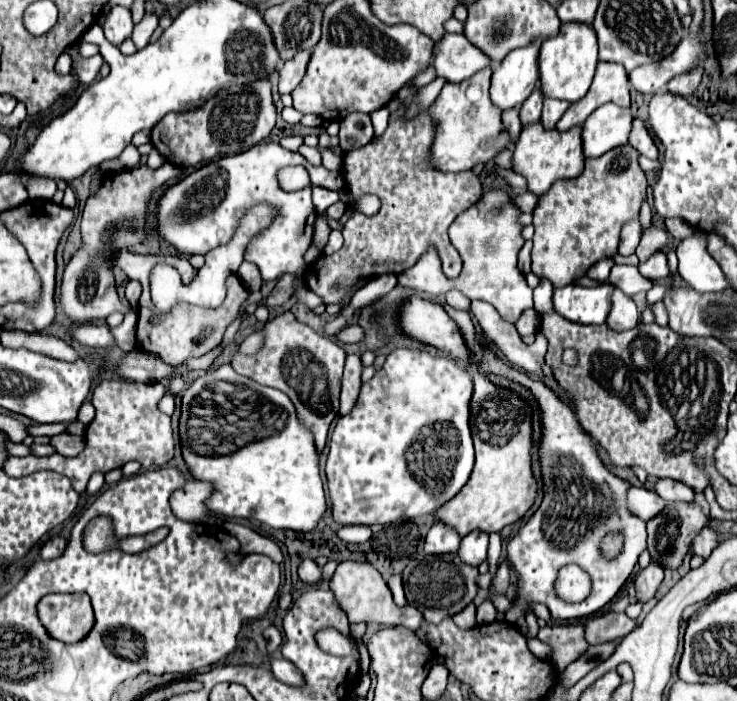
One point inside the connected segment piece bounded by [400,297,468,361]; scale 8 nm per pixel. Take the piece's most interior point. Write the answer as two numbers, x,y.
427,322

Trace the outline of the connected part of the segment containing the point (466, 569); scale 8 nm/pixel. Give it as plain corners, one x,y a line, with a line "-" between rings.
458,553
418,555
404,569
404,591
410,605
422,611
428,623
438,625
446,617
454,617
470,605
478,593
478,567
466,565

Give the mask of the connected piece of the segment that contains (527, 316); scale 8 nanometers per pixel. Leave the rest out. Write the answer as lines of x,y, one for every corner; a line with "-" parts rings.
526,309
514,325
516,325
516,329
522,337
524,335
534,335
536,329
538,329
538,313
534,309

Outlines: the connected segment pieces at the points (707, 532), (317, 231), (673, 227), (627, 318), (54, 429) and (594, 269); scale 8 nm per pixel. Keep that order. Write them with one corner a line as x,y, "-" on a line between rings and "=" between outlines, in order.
706,525
706,527
692,539
690,553
692,553
692,555
700,555
700,557
706,559
706,557
718,547
718,543
720,543
720,533
718,533
714,527
=
316,219
316,227
314,227
314,243
318,243
320,249
324,249
326,241
328,241
328,233
330,233
330,227
324,219
=
666,219
666,231
674,239
688,239
692,233
692,227
682,219
=
616,289
612,295
612,311
610,311
610,317
606,323
614,331
634,329
640,323
640,315
638,315
634,301
628,299
620,289
=
50,423
50,425
34,425
34,427
28,427
28,431
30,431
30,435
48,435
48,437
54,437
54,435
58,435
58,433
64,433
66,431
66,427
68,427
70,423
=
602,259
602,261
598,261
596,265
592,265
586,275
588,275
590,279
594,279
594,281
606,281
612,265
614,265
612,259

